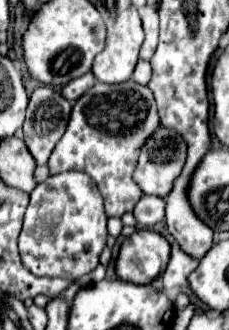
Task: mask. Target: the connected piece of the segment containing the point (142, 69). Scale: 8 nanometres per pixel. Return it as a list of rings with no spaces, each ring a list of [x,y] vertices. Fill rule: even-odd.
[[[138,62],[138,66],[136,66],[136,70],[134,70],[134,74],[132,74],[132,80],[134,82],[138,82],[138,84],[148,84],[148,80],[150,80],[150,64],[148,62]]]

